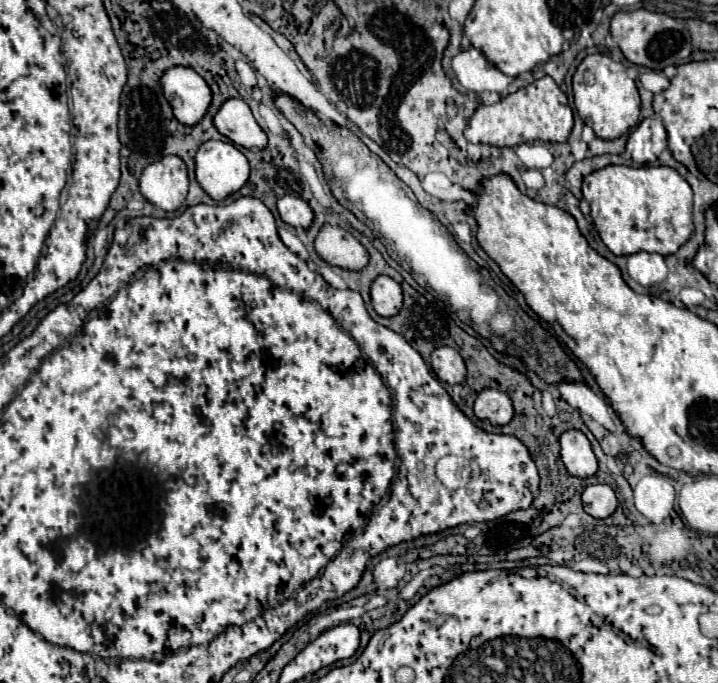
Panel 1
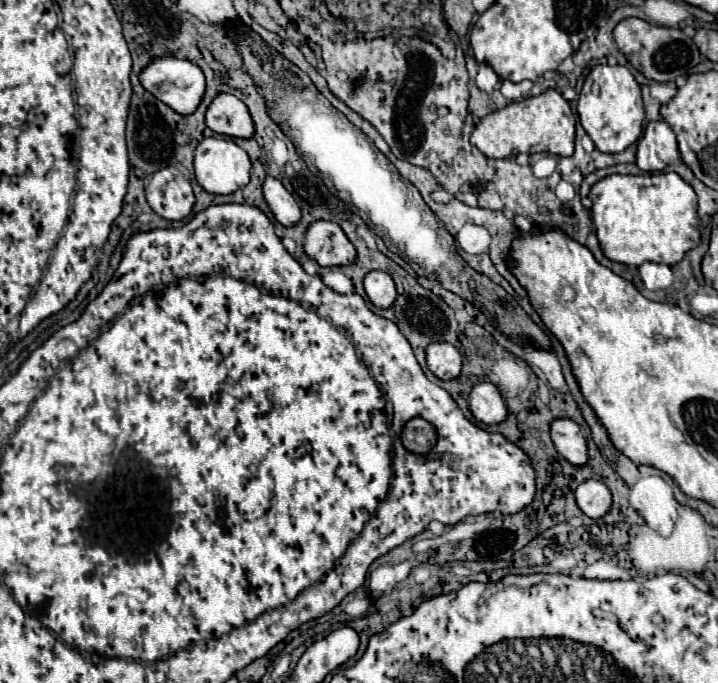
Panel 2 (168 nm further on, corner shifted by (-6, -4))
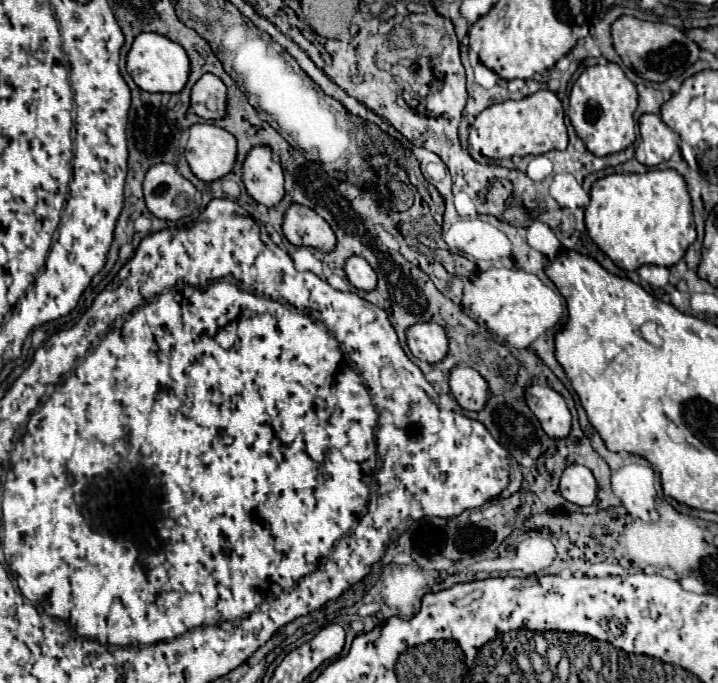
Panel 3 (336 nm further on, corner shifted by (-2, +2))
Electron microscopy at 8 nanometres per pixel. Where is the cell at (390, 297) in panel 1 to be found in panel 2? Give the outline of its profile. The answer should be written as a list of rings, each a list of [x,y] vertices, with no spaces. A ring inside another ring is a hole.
[[[378,270],[366,274],[364,290],[366,290],[366,296],[370,298],[370,302],[378,308],[390,308],[398,296],[394,280],[390,278],[390,274],[378,272]]]

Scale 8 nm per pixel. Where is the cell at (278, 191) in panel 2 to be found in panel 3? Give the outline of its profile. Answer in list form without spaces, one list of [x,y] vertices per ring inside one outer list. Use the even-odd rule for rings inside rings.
[[[270,146],[250,148],[242,164],[242,182],[248,194],[264,206],[276,206],[284,196],[284,176],[280,162],[274,160]]]

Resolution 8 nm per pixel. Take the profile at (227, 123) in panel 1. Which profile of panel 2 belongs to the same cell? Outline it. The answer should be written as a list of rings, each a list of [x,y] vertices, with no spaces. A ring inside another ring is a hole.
[[[218,94],[206,112],[206,126],[230,138],[252,138],[254,120],[248,106],[232,94]]]

